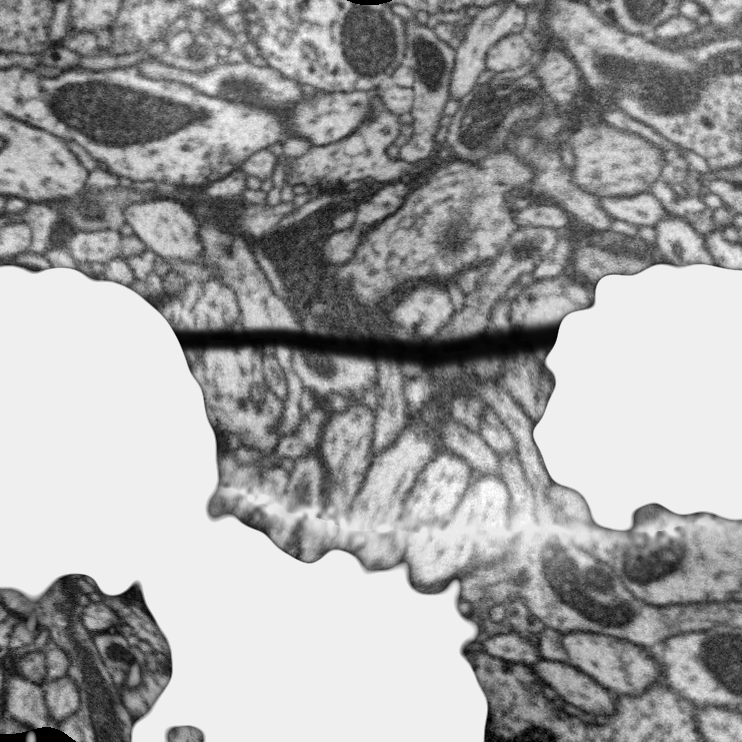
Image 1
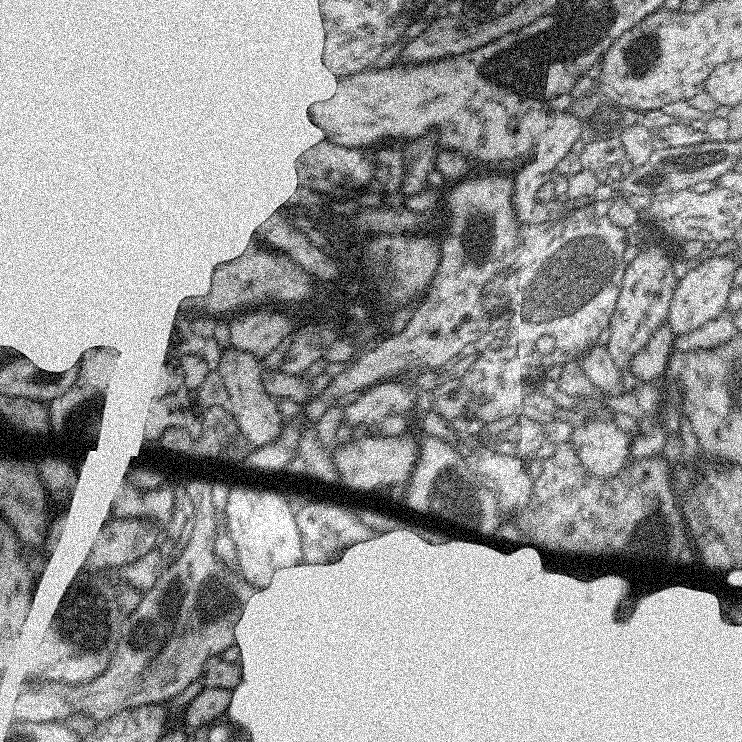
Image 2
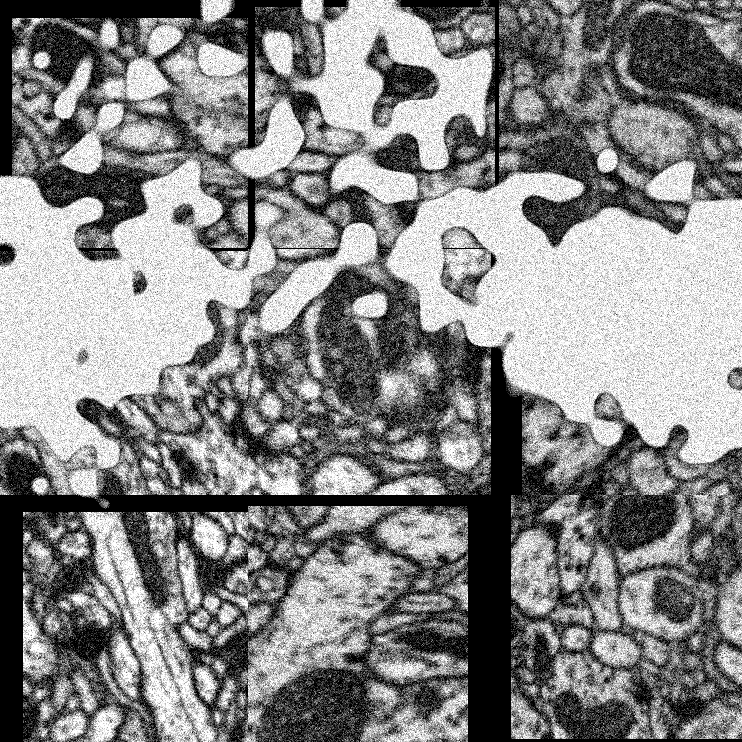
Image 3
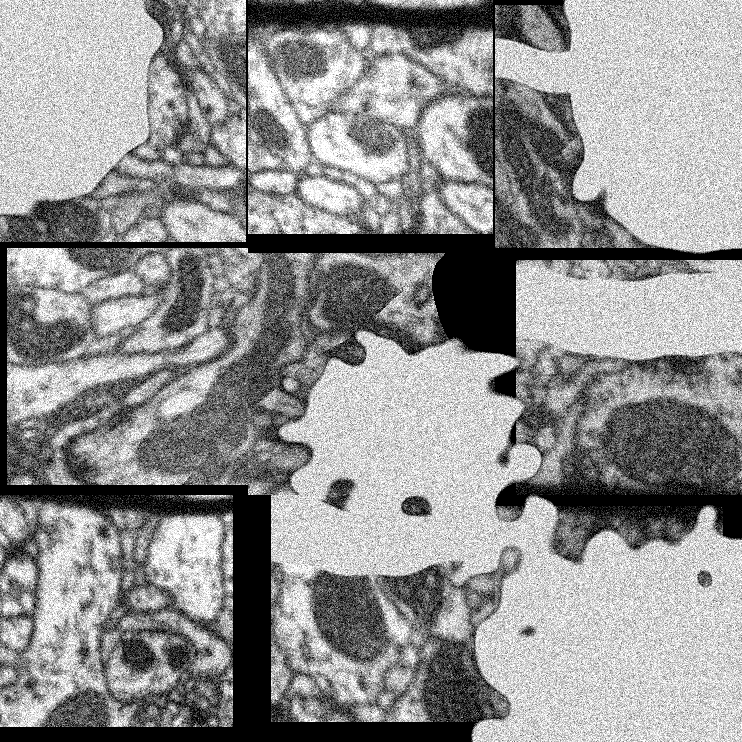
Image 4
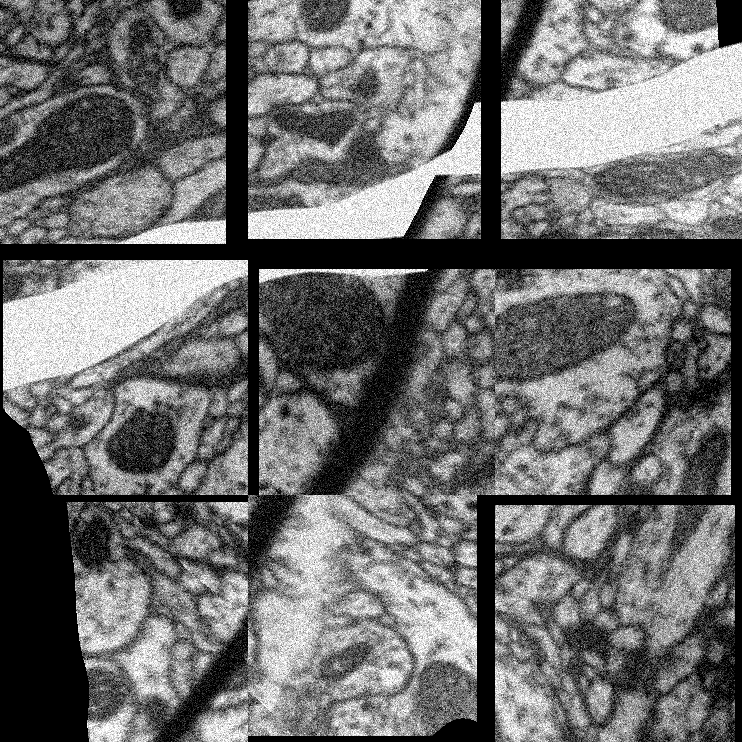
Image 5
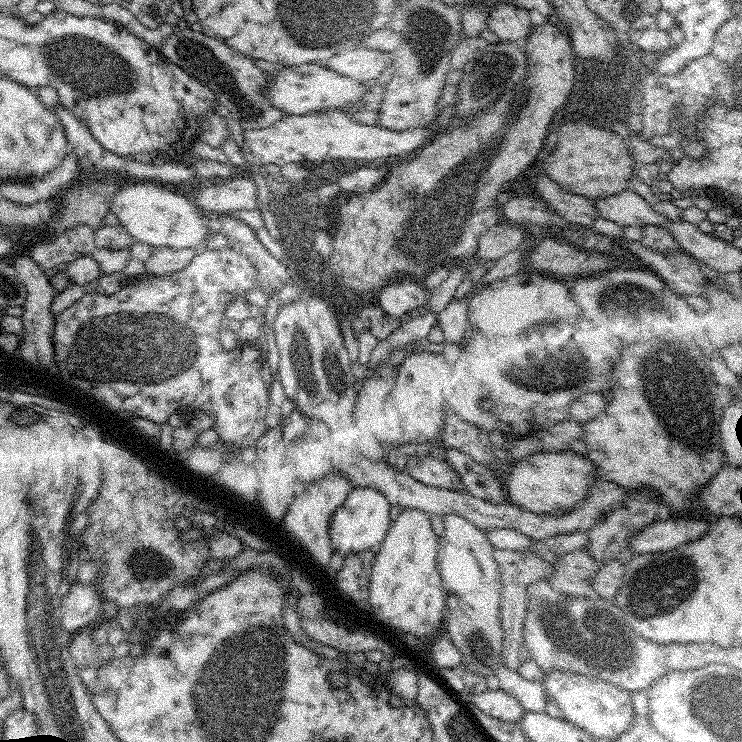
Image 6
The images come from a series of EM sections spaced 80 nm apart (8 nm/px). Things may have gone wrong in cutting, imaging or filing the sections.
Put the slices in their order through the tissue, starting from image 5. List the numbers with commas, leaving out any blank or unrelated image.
5, 3, 4, 6, 1, 2

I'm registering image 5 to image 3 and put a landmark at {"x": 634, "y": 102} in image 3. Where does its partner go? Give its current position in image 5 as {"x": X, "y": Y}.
{"x": 126, "y": 172}

